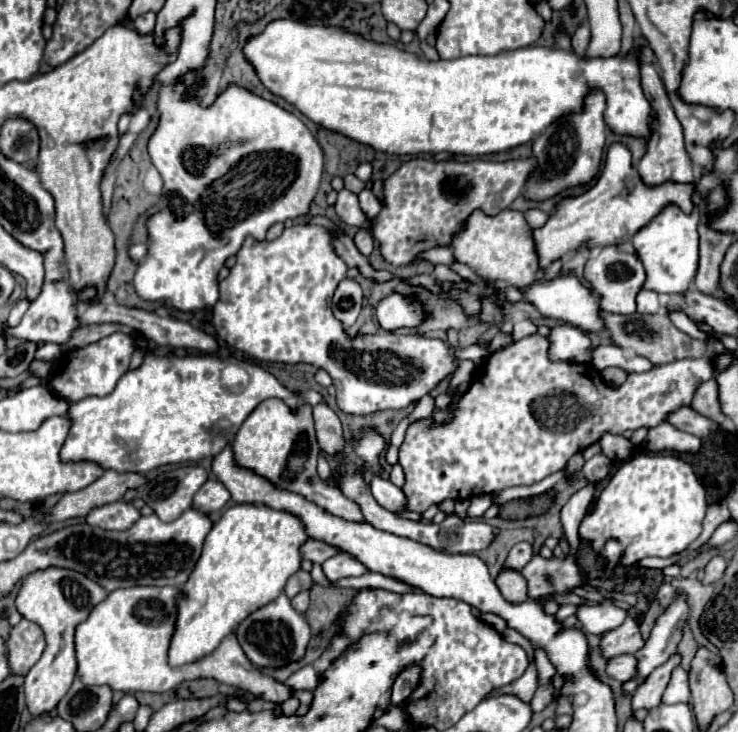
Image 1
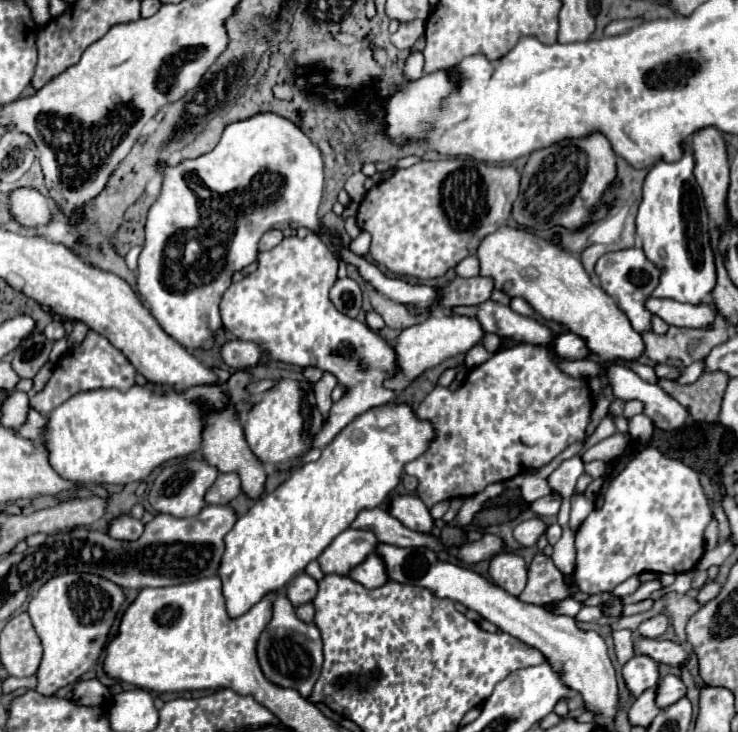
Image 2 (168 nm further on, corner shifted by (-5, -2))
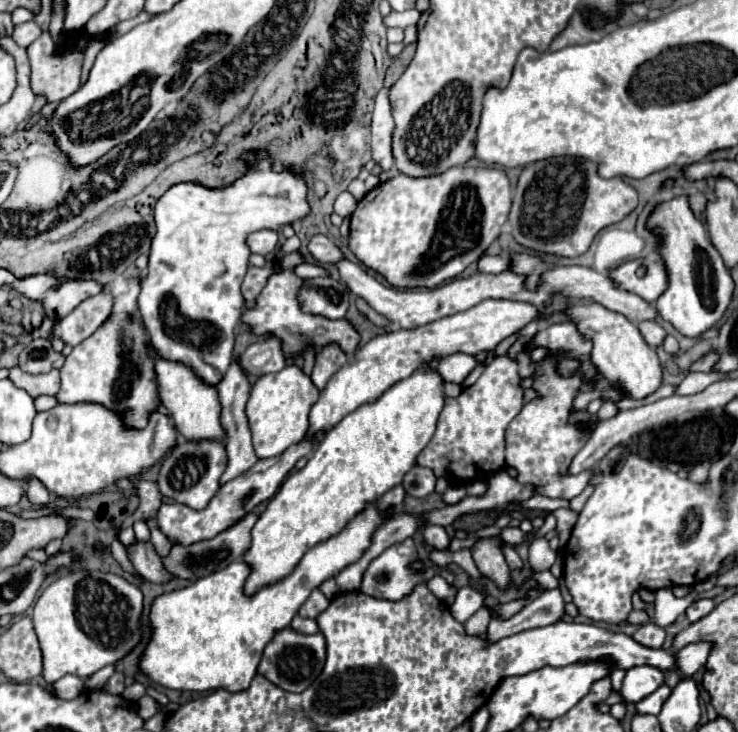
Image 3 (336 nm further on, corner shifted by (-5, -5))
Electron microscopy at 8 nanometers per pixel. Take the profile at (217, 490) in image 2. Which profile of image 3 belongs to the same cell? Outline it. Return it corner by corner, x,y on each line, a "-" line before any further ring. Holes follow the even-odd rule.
234,361
230,365
230,369
226,371
226,377
216,385
218,389
218,401
222,405
222,413
220,413
220,421
222,421
222,427
226,431
226,451
228,451
228,469
224,471
222,475
222,483
228,483
230,479
242,475
244,471
248,471
256,461
256,453
254,453
254,447
252,447
252,437
250,437
250,427
248,427
248,417
244,413
244,407
246,407
246,401
248,401
248,395
250,395
250,381
248,381
248,375
246,371
240,367
238,361

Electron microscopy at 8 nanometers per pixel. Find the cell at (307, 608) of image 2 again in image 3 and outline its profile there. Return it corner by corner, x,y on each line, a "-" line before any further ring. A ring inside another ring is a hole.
298,615
292,619
290,627
292,627
294,631
306,633
306,635
312,635
312,633
318,633
318,631
320,631
320,629
318,629
318,623
316,623
314,619
304,619
304,617
298,617

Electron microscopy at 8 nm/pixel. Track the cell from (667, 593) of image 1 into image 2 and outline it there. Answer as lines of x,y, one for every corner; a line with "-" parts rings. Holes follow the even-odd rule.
660,612
658,616
654,616
654,618
650,618
650,620
646,622
646,628
638,628
638,632
640,632
642,636
646,636
646,638
658,638
658,636
662,636
662,634
666,632
668,622
670,622
668,614
666,614
666,612

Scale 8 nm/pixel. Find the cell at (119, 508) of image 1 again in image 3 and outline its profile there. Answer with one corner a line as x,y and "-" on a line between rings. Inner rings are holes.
134,543
132,547
128,547
128,557
146,581
168,583
172,579
166,577
166,573
162,573
162,559
156,555
152,543

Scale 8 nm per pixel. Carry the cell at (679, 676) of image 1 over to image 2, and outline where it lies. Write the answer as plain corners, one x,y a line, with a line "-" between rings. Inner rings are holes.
670,674
670,676
664,676
664,678
660,680
656,704
658,704
660,708
666,708
666,706
678,702
678,700
684,698
684,696
686,696
686,684
682,682
680,676

